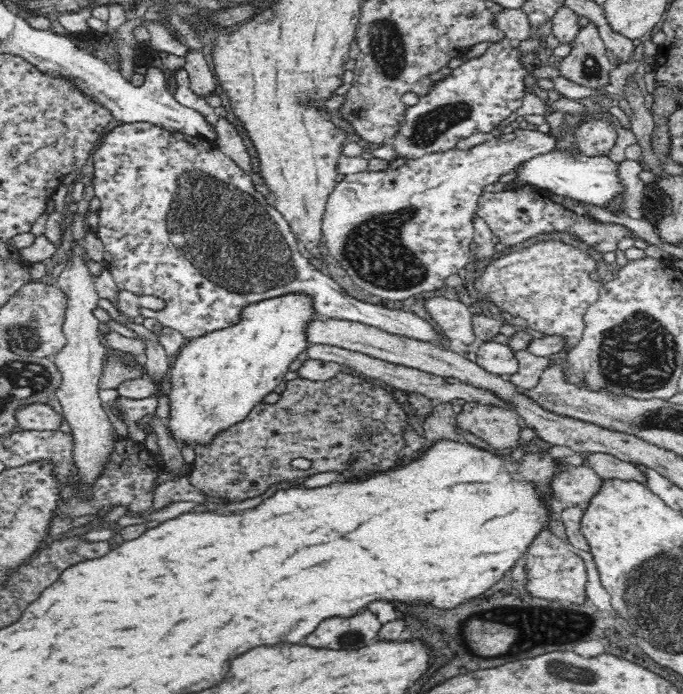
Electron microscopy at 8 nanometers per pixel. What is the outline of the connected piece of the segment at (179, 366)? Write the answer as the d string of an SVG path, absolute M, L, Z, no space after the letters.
M284 294L278 298L268 298L262 302L254 302L242 310L240 322L234 326L214 330L206 336L191 339L184 348L180 349L178 357L172 361L173 366L168 372L168 389L170 399L169 433L184 444L194 447L194 444L208 446L214 436L228 430L230 426L242 422L254 406L262 403L262 399L270 392L276 392L288 366L310 344L305 333L309 322L320 318L315 313L309 296L303 294Z

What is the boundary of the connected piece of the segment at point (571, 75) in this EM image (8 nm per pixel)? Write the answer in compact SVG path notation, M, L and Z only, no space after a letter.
M588 22L587 26L580 26L570 46L571 51L561 61L556 74L574 84L604 90L610 82L612 64L606 55L607 48L596 25Z

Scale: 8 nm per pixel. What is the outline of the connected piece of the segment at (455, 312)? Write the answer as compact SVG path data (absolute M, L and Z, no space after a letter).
M437 296L425 302L425 308L430 318L436 322L436 328L452 340L461 340L472 346L474 343L474 329L469 307L461 301Z

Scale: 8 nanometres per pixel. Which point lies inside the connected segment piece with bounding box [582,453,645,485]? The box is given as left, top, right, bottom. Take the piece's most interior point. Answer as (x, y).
(606, 466)

